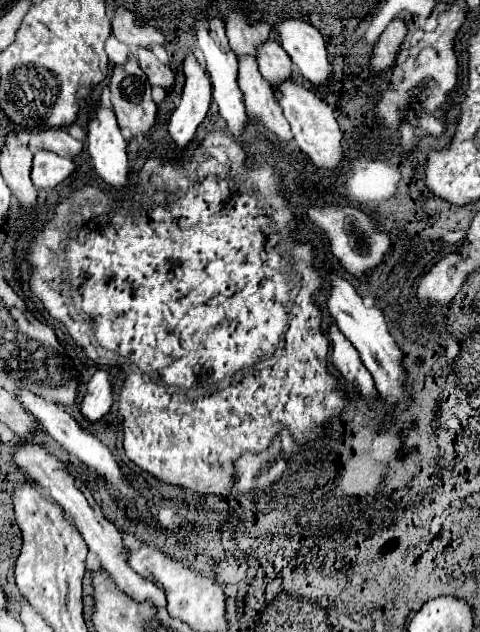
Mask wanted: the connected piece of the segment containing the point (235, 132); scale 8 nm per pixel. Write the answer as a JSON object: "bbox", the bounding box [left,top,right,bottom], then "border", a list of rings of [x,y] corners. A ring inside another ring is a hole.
{"bbox":[196,18,246,138],"border":[[[212,18],[210,22],[200,22],[196,28],[198,34],[198,48],[204,54],[206,60],[206,70],[210,74],[212,80],[212,98],[220,108],[220,116],[226,120],[226,126],[230,130],[230,134],[234,138],[242,138],[244,130],[246,130],[246,108],[244,108],[244,94],[240,92],[238,84],[236,84],[236,76],[238,76],[238,60],[234,56],[234,52],[228,46],[228,38],[224,34],[224,24],[218,18]]]}

